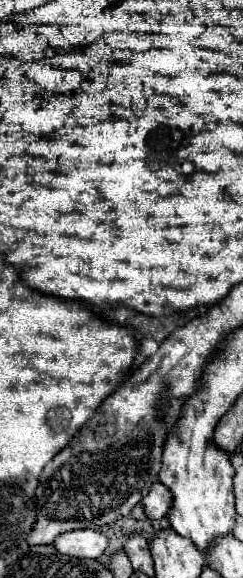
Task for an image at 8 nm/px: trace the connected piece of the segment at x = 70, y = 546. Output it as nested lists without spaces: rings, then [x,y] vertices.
[[[79,529],[71,533],[61,533],[51,543],[59,553],[79,559],[99,559],[107,549],[107,537],[101,531]]]

